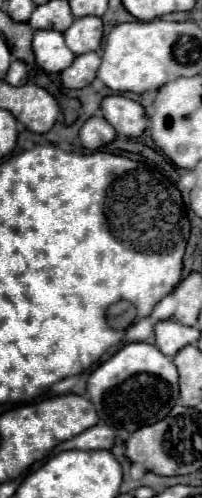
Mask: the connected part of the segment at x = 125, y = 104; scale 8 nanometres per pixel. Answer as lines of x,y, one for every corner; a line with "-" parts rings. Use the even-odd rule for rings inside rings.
121,94
107,96
101,102
101,114
115,128
115,132
125,138
139,138
147,126
143,106

